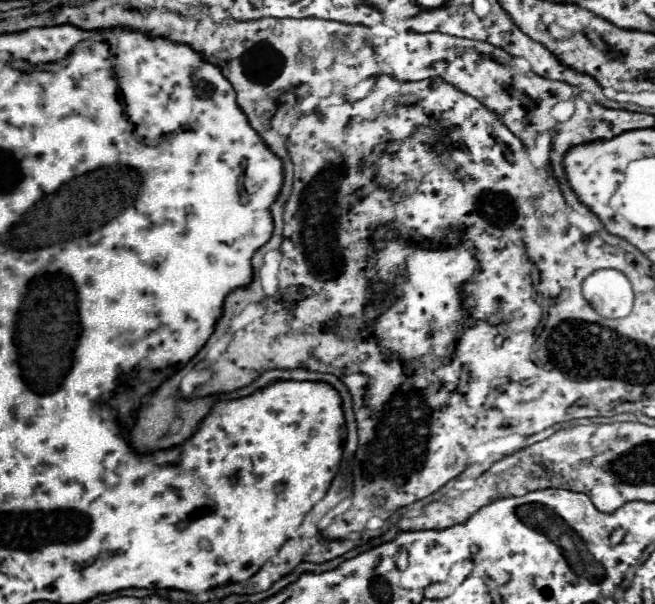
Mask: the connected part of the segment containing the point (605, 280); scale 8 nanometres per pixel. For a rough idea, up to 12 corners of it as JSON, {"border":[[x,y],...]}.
{"border":[[616,269],[584,279],[584,299],[608,319],[632,311],[632,285]]}

